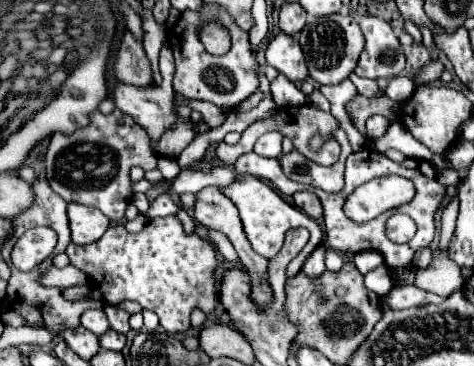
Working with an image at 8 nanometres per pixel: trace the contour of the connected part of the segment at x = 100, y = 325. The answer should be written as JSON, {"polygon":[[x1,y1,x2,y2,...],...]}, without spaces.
{"polygon":[[85,310,81,314,81,326,87,328,89,332,93,332,95,336,101,336,109,330,109,324,107,324,107,316,103,310]]}

